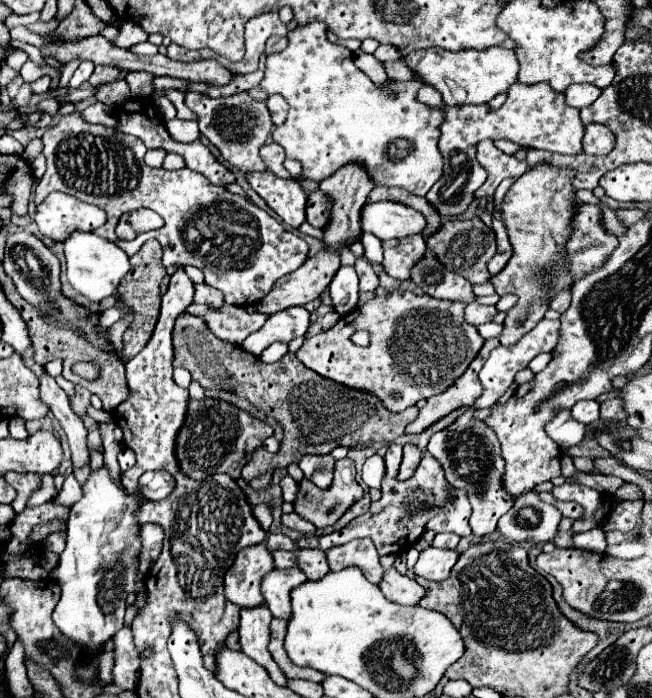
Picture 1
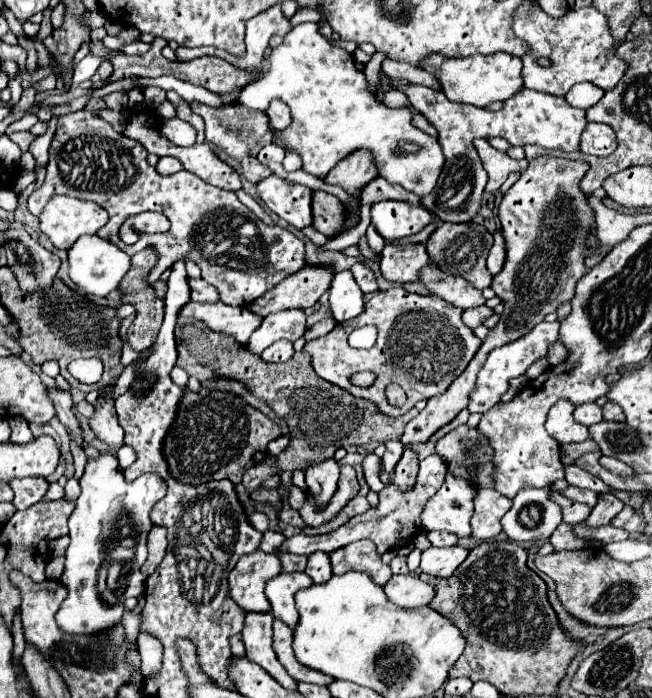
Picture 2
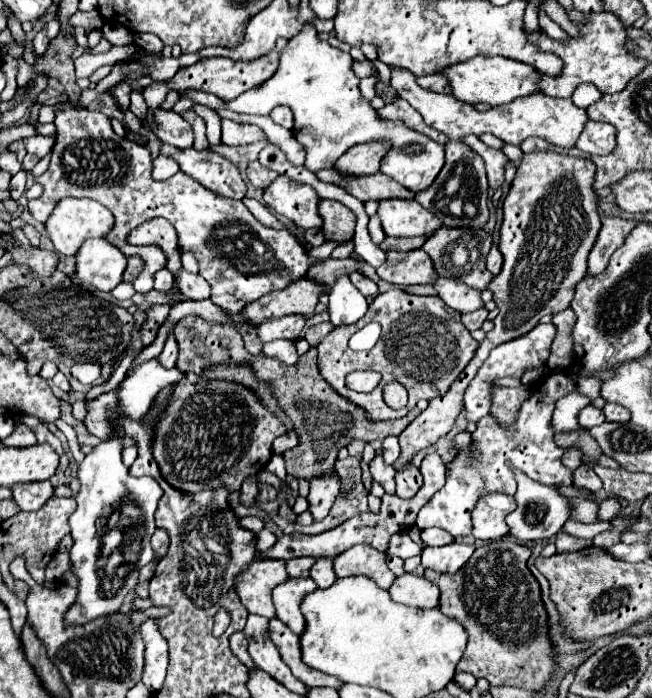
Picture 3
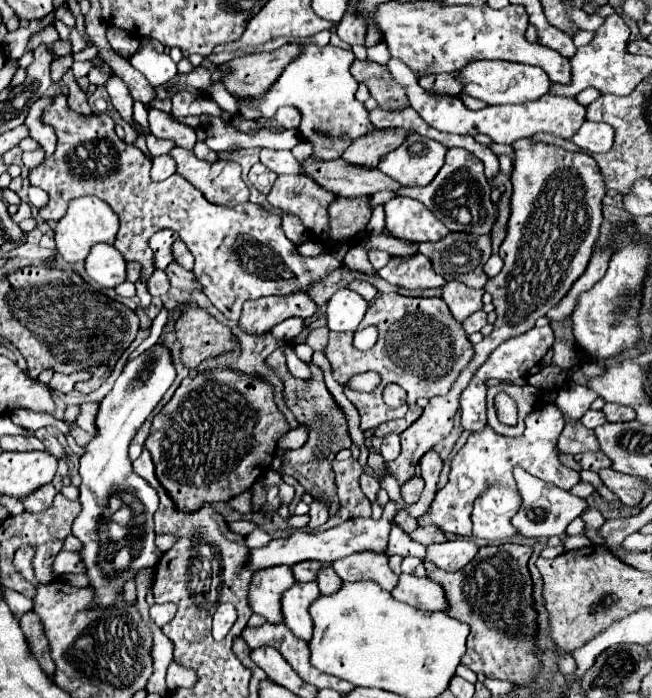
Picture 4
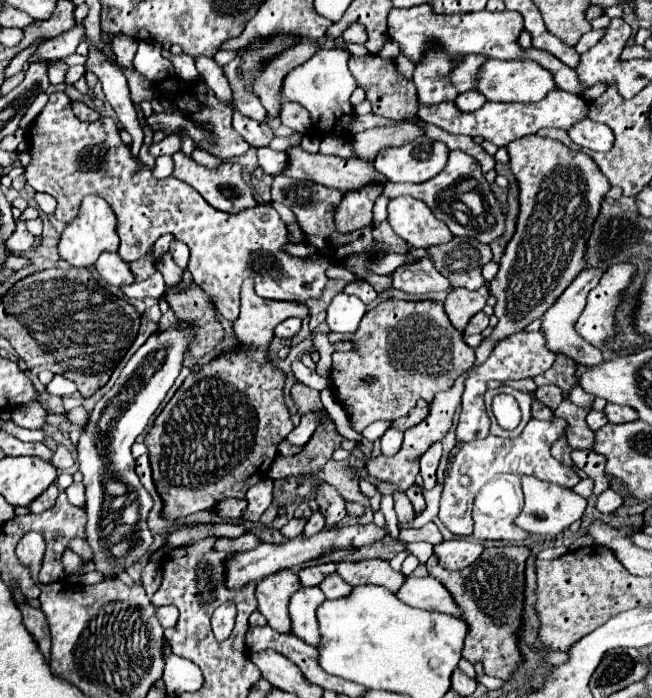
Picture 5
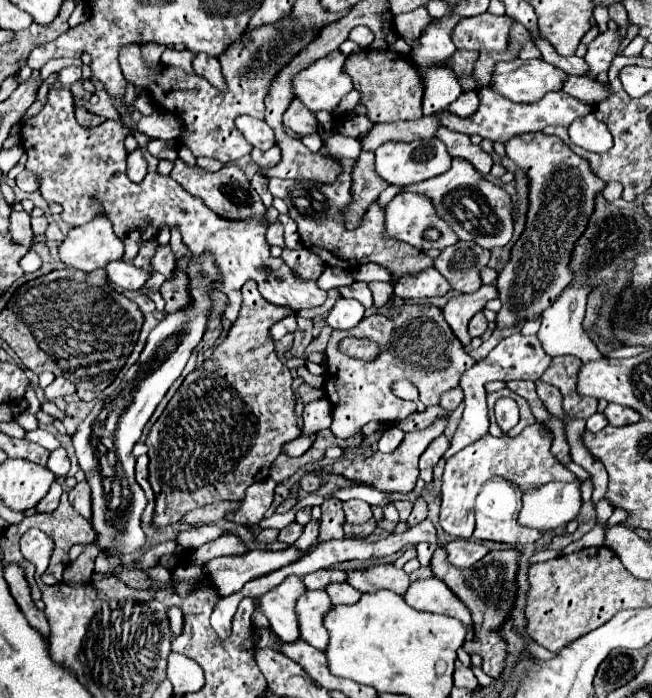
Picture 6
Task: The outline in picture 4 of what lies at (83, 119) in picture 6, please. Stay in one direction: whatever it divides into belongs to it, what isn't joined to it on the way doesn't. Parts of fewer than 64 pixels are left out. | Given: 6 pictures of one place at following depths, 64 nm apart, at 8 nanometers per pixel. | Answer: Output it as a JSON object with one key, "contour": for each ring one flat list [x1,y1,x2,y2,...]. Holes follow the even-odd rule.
{"contour":[[66,70,66,74,62,76,62,82,68,86,68,106,80,114,92,114,92,108,88,106,88,100,86,100,86,94,80,90,80,86,76,84,74,80,74,74,72,70]]}

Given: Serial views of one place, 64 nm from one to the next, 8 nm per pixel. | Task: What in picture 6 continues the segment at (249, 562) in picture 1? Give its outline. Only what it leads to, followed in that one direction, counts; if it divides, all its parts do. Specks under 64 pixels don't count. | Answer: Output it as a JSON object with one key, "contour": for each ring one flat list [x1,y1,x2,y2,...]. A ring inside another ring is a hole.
{"contour":[[286,576,282,584,260,594,260,612,264,612,264,616,270,620,270,628,282,640,298,638,294,604,296,596,300,596,304,590,306,586,298,576]]}

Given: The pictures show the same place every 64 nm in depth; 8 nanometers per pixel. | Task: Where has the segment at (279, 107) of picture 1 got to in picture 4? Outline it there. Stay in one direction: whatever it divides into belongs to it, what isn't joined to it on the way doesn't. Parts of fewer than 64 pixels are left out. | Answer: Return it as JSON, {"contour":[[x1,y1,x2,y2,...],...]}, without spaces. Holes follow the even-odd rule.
{"contour":[[282,106,276,110,276,116,274,120,284,126,284,128,298,128,298,122,300,122,300,114,296,112,296,108,292,106]]}

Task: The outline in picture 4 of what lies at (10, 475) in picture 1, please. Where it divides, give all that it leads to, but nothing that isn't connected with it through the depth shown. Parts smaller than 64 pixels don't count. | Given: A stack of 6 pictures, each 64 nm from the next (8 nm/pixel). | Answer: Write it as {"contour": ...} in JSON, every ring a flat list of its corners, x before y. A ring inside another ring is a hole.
{"contour":[[44,484,20,502,24,504,24,510,28,510,28,512,42,512,44,508,48,508,52,504,54,496,56,496,56,488,52,484]]}

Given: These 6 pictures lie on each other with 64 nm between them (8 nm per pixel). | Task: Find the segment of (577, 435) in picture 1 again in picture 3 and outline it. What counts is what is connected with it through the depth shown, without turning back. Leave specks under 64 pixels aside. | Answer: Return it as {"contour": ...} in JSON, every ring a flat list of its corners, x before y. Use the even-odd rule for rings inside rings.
{"contour":[[564,396,556,402,554,414,552,414,552,430,554,434,566,434,575,430,582,430,582,426,576,420,578,410,582,408,582,398,580,396]]}

